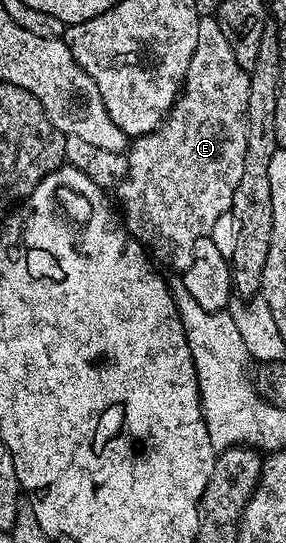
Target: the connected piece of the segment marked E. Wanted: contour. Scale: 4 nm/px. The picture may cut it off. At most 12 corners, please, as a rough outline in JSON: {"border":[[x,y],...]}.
{"border":[[199,16],[182,92],[116,186],[159,266],[192,267],[244,175],[250,74]]}

